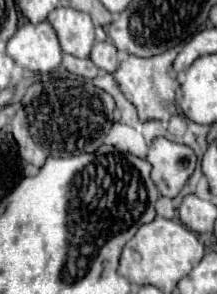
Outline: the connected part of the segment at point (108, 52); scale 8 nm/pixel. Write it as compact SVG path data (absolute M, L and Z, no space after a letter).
M97 42L93 44L91 56L93 64L103 70L103 72L115 72L119 62L117 62L117 48L111 42Z

